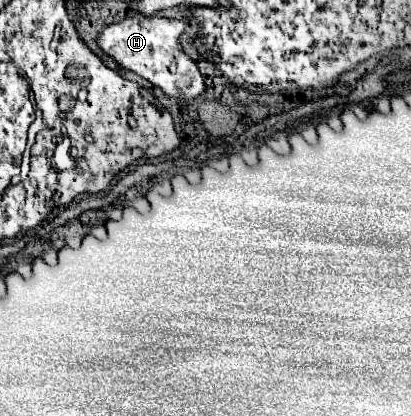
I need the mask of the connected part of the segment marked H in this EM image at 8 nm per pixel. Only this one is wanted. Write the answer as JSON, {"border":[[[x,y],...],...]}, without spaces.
{"border":[[[128,17],[122,23],[108,25],[98,39],[100,49],[120,67],[148,79],[166,95],[176,99],[194,99],[204,91],[202,75],[196,63],[182,51],[178,39],[186,29],[186,21],[166,17]]]}

